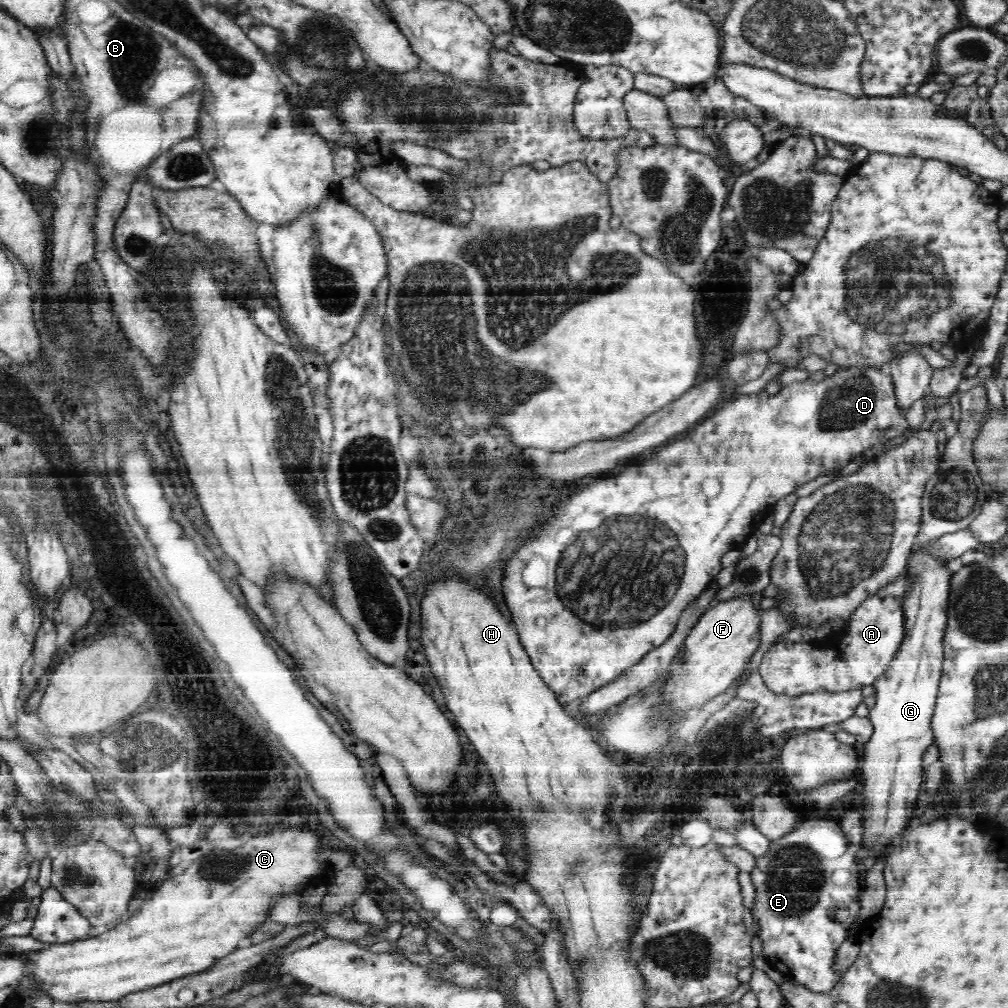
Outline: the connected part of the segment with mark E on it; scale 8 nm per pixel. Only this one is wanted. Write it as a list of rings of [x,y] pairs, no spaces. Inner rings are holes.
[[[810,819],[784,836],[771,841],[768,852],[755,857],[756,866],[750,872],[756,889],[752,916],[760,927],[758,936],[762,941],[767,962],[787,979],[792,979],[814,992],[828,992],[835,987],[838,976],[832,968],[836,950],[848,938],[848,928],[858,918],[859,894],[863,888],[863,872],[858,870],[857,849],[862,843],[852,846],[840,825],[829,819]]]

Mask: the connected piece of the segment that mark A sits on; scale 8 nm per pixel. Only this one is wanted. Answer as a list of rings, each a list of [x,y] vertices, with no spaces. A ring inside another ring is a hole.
[[[910,565],[904,573],[901,573],[895,581],[889,582],[880,588],[878,592],[870,595],[852,613],[847,622],[848,632],[840,640],[838,647],[827,648],[816,642],[792,642],[780,641],[774,643],[763,654],[759,665],[759,673],[766,683],[766,687],[776,694],[787,694],[788,696],[802,696],[810,692],[848,692],[854,688],[862,689],[864,686],[872,685],[887,671],[888,664],[895,659],[899,648],[906,638],[906,598],[914,590],[914,575],[910,572]]]

